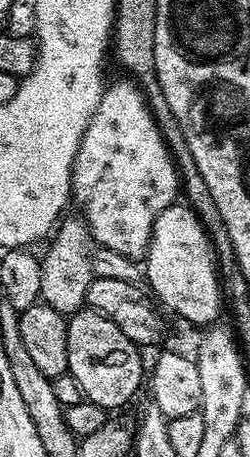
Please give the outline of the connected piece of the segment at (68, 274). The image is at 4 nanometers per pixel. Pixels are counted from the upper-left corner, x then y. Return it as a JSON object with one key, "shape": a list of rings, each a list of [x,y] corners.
{"shape":[[[66,217],[57,224],[56,230],[49,240],[49,243],[51,242],[50,248],[47,249],[46,255],[41,256],[41,302],[47,303],[49,307],[56,309],[67,317],[73,315],[75,311],[81,311],[86,307],[88,285],[96,278],[90,260],[92,250],[90,228],[86,226],[85,218],[77,218],[69,219],[69,217]]]}

